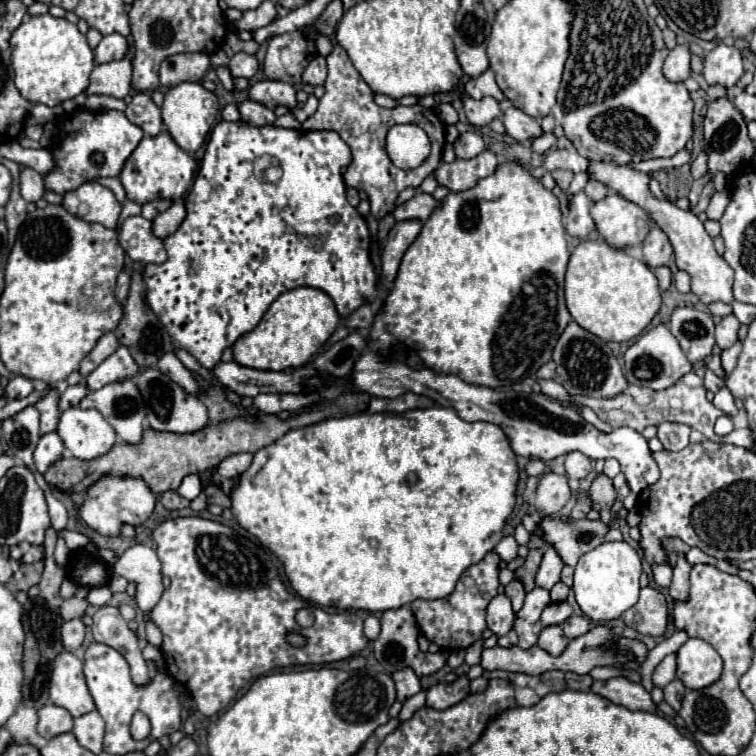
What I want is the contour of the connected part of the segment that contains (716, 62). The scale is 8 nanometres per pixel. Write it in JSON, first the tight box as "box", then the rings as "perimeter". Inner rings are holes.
{"box":[702,44,744,88],"perimeter":[[[718,44],[704,60],[704,70],[702,70],[706,82],[710,86],[720,84],[724,88],[732,88],[744,74],[742,68],[742,56],[734,46]]]}

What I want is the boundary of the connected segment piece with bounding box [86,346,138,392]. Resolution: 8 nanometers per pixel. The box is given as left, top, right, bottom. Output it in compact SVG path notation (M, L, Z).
M120 346L94 372L90 372L86 376L86 388L88 388L88 392L94 392L108 382L120 382L120 380L132 378L136 372L138 372L138 366L136 366L134 358L130 356L128 348Z

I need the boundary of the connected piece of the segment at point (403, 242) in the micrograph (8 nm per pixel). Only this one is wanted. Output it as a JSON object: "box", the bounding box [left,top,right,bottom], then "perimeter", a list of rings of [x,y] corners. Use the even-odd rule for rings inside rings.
{"box":[382,220,422,282],"perimeter":[[[408,220],[408,222],[396,222],[388,234],[388,242],[382,252],[382,274],[388,282],[396,278],[400,260],[408,246],[416,240],[418,232],[422,228],[420,220]]]}

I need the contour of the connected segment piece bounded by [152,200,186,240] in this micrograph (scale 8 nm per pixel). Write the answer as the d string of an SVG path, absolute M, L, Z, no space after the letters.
M176 200L166 212L158 214L154 220L152 220L152 232L154 236L158 236L160 240L168 238L170 234L174 234L180 226L180 222L184 220L186 216L186 210L184 210L184 202L182 200Z

